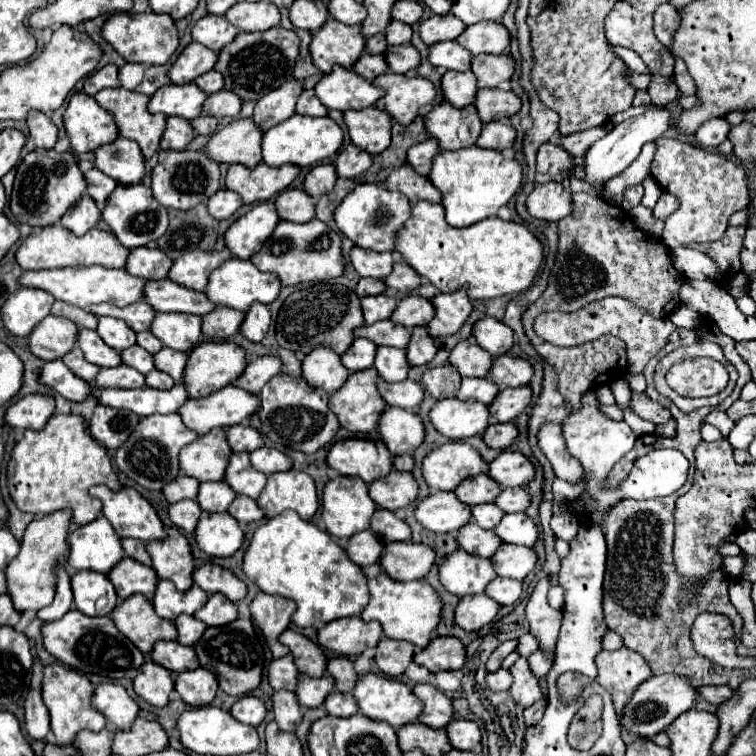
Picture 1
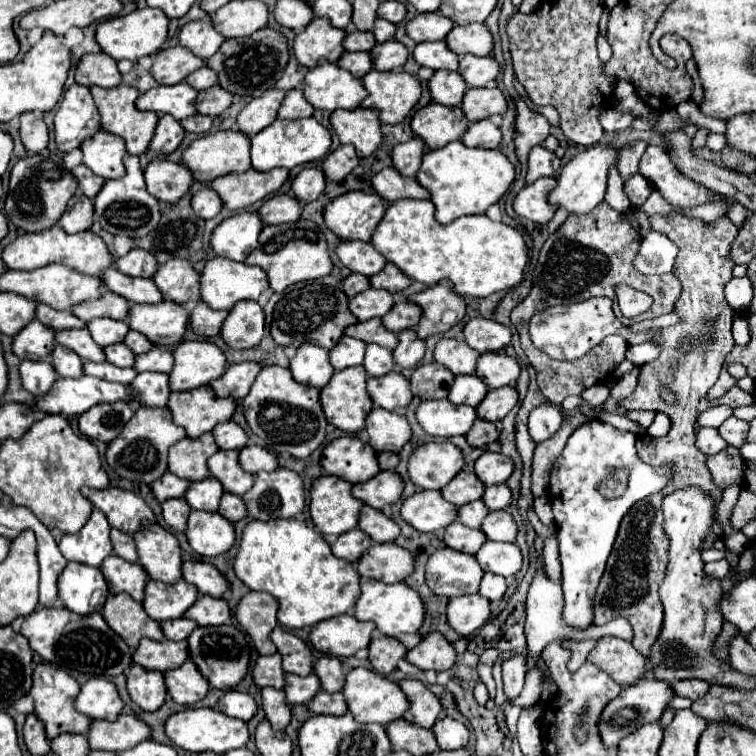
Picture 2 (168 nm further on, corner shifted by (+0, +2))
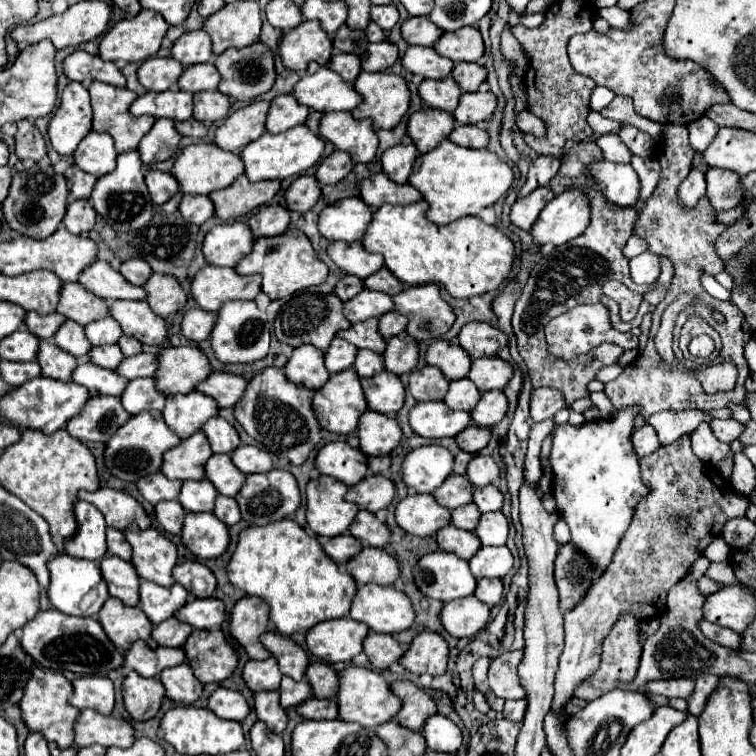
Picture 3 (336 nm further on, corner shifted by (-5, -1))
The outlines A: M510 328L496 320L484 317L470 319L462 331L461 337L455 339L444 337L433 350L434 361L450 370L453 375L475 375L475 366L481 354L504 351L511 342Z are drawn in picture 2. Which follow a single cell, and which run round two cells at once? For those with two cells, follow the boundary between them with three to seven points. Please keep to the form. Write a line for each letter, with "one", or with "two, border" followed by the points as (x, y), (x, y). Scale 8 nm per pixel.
A: two, border (461, 337), (467, 345), (480, 354)

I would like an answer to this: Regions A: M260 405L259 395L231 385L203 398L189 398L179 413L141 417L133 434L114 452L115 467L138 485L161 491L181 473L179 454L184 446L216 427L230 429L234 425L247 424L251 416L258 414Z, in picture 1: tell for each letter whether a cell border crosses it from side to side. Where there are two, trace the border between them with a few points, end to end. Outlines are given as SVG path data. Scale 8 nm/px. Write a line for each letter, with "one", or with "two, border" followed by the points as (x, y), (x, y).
A: two, border (179, 413), (181, 420), (199, 435)

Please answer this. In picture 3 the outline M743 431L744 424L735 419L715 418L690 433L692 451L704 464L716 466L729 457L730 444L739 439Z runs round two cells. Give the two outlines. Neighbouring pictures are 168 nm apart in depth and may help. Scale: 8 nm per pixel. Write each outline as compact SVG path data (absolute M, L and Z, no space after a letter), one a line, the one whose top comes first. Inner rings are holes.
M715 418L713 421L710 421L710 426L716 439L726 444L731 444L736 439L739 439L744 431L744 424L732 418Z
M700 424L693 433L690 433L692 451L704 464L716 466L720 461L727 459L731 453L731 445L722 443L712 433L710 424Z

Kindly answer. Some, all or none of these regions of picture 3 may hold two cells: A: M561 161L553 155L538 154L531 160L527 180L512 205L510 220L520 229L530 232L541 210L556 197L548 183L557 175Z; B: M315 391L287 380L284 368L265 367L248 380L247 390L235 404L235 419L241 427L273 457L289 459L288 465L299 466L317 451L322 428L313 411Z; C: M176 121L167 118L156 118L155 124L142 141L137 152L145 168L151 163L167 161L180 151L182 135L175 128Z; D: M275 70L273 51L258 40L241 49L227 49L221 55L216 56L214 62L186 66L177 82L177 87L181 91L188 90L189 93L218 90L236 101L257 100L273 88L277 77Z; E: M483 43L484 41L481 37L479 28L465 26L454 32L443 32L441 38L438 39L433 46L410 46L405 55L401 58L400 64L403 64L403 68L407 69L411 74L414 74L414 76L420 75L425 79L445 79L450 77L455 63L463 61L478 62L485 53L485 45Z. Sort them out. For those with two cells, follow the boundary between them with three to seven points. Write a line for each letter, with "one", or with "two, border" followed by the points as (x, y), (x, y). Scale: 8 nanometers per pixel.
A: two, border (547, 185), (543, 184), (525, 196), (518, 197)
B: one
C: one
D: two, border (214, 62), (213, 66), (220, 77), (217, 85), (218, 89)
E: two, border (432, 46), (437, 52), (455, 62)

